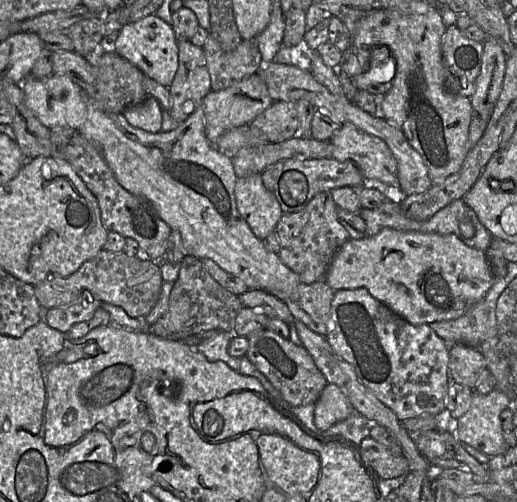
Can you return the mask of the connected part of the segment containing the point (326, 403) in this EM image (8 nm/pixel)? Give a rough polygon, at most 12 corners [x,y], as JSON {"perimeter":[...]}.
{"perimeter":[[328,383],[316,401],[313,422],[327,430],[354,411]]}

